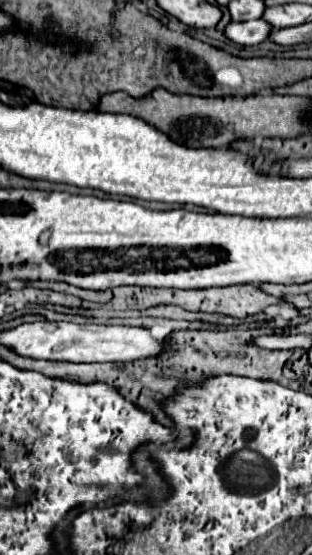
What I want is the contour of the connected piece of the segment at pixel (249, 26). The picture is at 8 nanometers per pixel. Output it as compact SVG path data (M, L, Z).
M262 18L258 20L248 20L248 22L230 22L224 28L226 38L230 38L232 42L240 44L240 46L254 46L260 44L268 38L272 26L268 26Z

